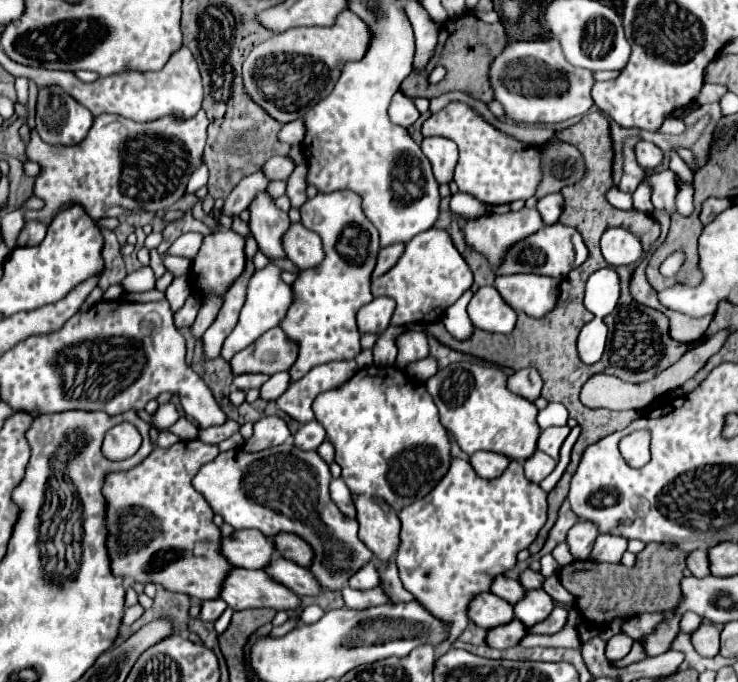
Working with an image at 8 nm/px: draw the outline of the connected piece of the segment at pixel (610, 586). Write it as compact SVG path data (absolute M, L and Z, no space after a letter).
M559 543L551 551L551 555L561 565L559 569L561 585L575 597L575 605L581 613L583 623L597 629L599 633L605 631L615 619L629 619L643 613L669 611L681 599L679 583L683 579L683 569L687 565L683 551L673 545L649 543L641 553L637 553L637 561L631 571L625 571L621 565L611 563L573 561L567 543Z

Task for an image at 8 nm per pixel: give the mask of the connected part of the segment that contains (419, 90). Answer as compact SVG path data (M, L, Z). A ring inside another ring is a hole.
M471 13L459 17L457 21L445 21L441 27L441 33L439 33L439 43L437 43L427 67L423 71L413 69L413 73L401 83L401 93L409 95L409 97L433 99L433 97L439 97L449 91L463 91L463 93L473 95L475 99L489 103L489 101L493 101L493 91L489 89L489 81L485 81L485 73L487 73L489 61L493 57L497 57L497 53L501 53L501 47L505 47L507 43L509 43L509 37L501 23L487 25L487 23L479 21L477 17L473 17ZM437 65L445 67L447 73L439 83L429 83L429 75Z

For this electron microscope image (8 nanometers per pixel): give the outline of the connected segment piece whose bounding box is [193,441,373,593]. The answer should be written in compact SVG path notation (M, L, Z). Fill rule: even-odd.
M291 441L259 451L259 453L245 453L243 449L233 449L219 453L211 463L203 465L199 473L193 479L193 487L205 497L205 501L211 505L211 509L223 517L225 523L229 523L233 529L259 529L265 537L273 537L277 531L287 531L299 535L303 541L307 541L315 553L315 557L321 559L321 565L311 565L309 571L317 579L317 583L325 591L341 591L349 577L355 575L363 565L367 565L373 559L373 553L365 547L365 543L357 537L357 521L345 517L337 505L333 505L329 497L329 481L331 471L329 465L319 457L317 451L301 451ZM269 475L273 479L271 489L261 483L269 481Z

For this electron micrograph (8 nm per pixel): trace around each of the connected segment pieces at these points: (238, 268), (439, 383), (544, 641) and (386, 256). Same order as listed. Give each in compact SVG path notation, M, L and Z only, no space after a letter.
M235 231L211 233L203 239L203 245L191 265L191 271L193 271L191 283L195 287L193 291L197 295L201 295L205 291L215 291L219 295L225 295L225 291L243 273L243 269L245 269L245 239L241 235L237 235Z
M461 361L437 371L425 387L439 407L441 423L455 435L457 445L467 455L475 451L493 451L509 459L525 461L535 453L541 433L535 421L537 407L529 399L507 389L507 375L503 369Z
M573 607L569 611L569 625L559 631L557 635L527 635L523 641L519 641L519 645L523 647L581 647L581 641L579 641L579 635L575 631L575 625L579 623L579 617L577 617L577 609Z
M393 243L393 245L383 247L379 251L379 259L377 259L377 267L373 271L373 277L381 277L385 271L389 271L395 265L395 261L401 257L403 249L405 249L403 243Z

